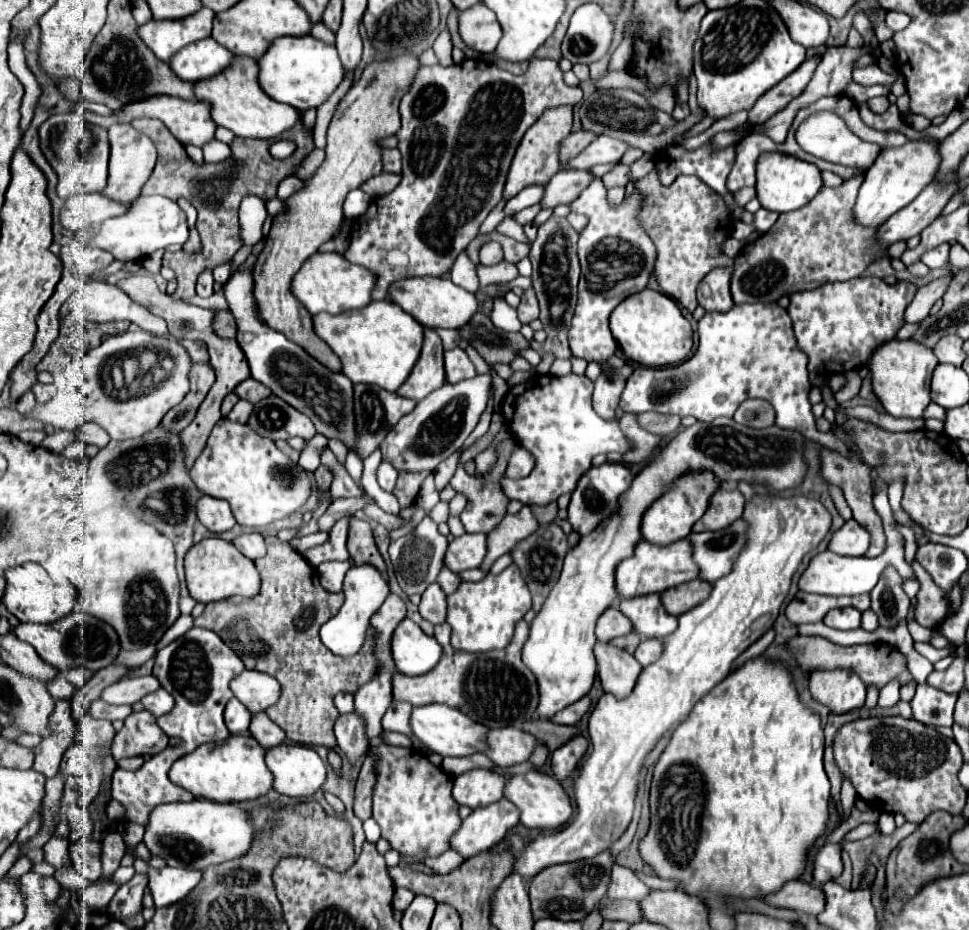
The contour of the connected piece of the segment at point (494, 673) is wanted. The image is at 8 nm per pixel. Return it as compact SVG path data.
M520 620L514 630L512 642L502 650L492 652L462 652L454 650L450 644L450 626L438 624L434 628L434 638L442 644L444 656L442 662L430 670L430 674L422 676L394 676L394 698L406 700L412 706L442 702L452 708L462 710L476 722L488 728L502 728L502 726L518 726L530 718L534 718L534 710L538 706L538 688L534 676L520 660L520 650L528 638L528 624Z

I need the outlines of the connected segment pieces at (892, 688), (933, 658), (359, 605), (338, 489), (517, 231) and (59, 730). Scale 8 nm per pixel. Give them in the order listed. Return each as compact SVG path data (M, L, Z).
M894 678L880 690L878 704L880 706L894 706L898 702L898 698L900 698L900 682Z
M914 642L914 648L916 651L927 658L932 664L947 657L951 653L951 648L936 649L928 643Z
M352 566L344 578L344 594L346 594L346 600L344 600L340 612L320 628L320 638L322 638L322 644L332 654L354 656L366 642L372 614L382 606L382 602L390 594L390 590L388 590L388 584L384 582L384 578L378 576L378 570L372 570L372 566Z
M326 448L322 452L322 464L330 466L330 470L334 472L332 474L332 486L330 486L330 500L336 500L336 498L342 498L342 496L360 496L360 498L366 496L364 490L360 490L356 486L352 476L346 472L346 468L338 461L330 448Z
M505 217L496 227L496 230L504 234L506 236L509 236L518 242L528 242L526 240L526 236L524 236L523 227L519 225L515 220L513 220L511 217Z
M58 700L56 708L50 716L50 736L44 738L40 746L32 748L34 756L36 756L34 768L38 772L42 772L46 778L56 776L64 752L76 740L76 732L78 732L78 726L74 722L70 702Z

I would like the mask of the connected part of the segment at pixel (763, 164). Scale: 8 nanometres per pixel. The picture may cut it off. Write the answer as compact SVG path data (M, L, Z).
M762 154L758 160L758 172L756 172L756 192L762 208L772 212L792 212L804 208L822 188L822 174L820 170L804 160L790 158L784 154Z

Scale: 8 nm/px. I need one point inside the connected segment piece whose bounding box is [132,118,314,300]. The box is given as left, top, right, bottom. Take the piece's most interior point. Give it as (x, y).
(215, 189)

